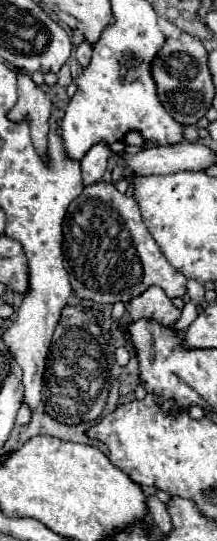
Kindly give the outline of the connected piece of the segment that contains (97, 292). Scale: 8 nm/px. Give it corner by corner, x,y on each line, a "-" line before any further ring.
95,183
83,189
83,193
69,205
65,223
63,223
63,255
65,255
65,267
71,277
73,293
79,299
95,301
101,305
107,303
129,303
137,295
145,293
149,287
157,285
161,287
167,297
183,297
187,293
187,277
173,269
173,265
165,259
165,255
159,251
155,239
143,225
139,205
133,197
121,195
113,183

